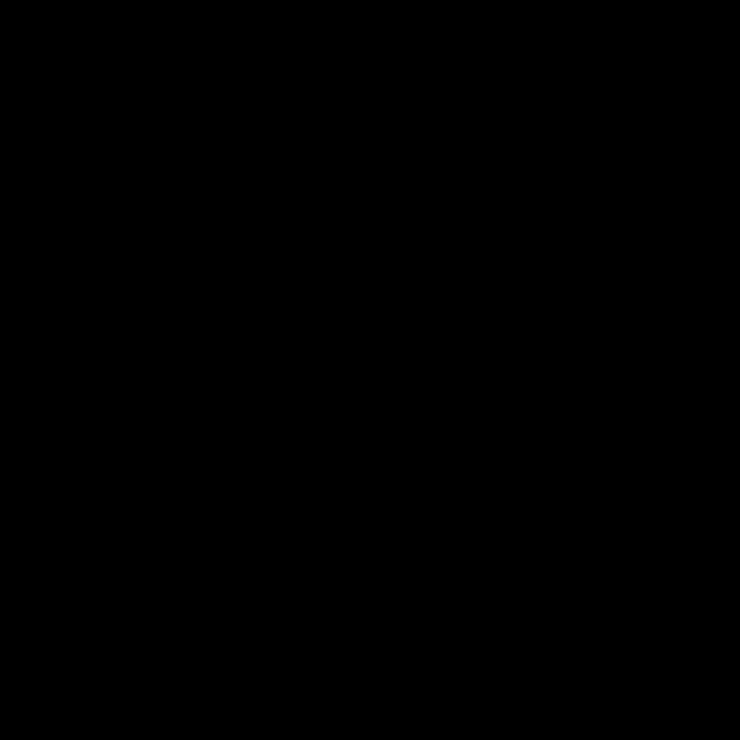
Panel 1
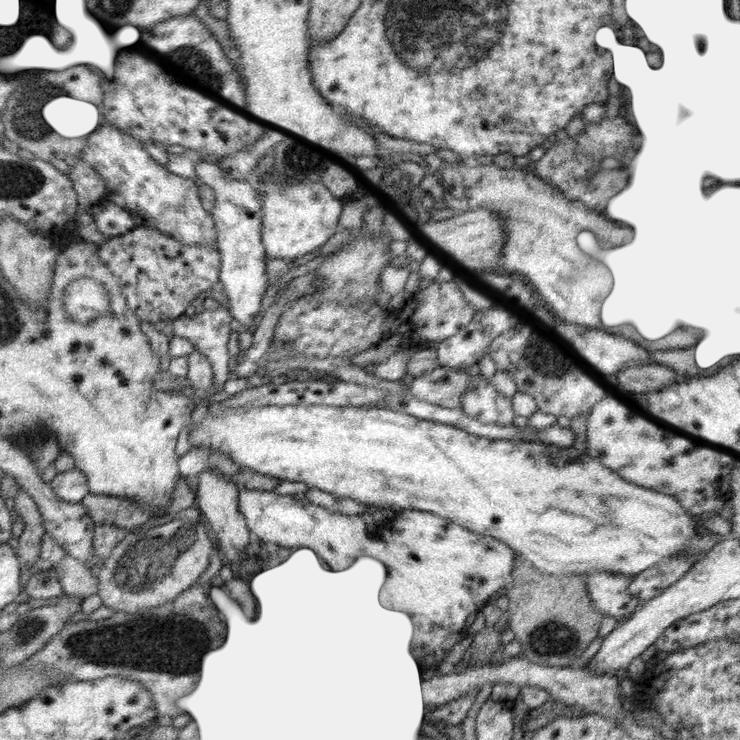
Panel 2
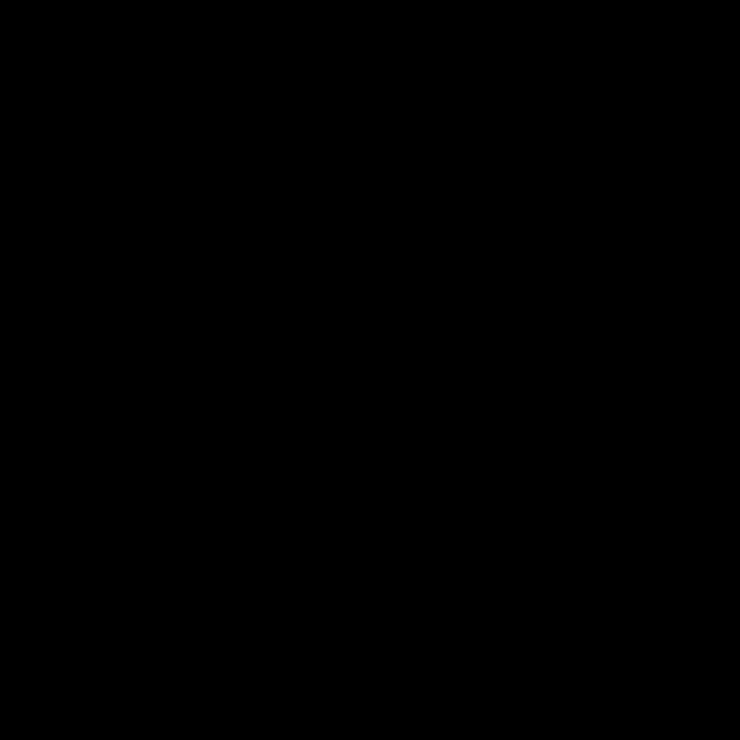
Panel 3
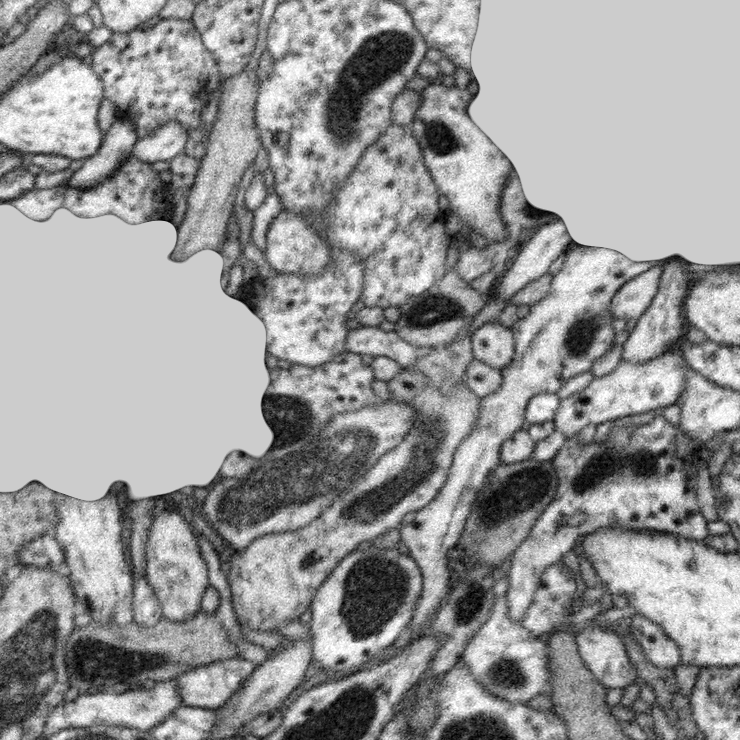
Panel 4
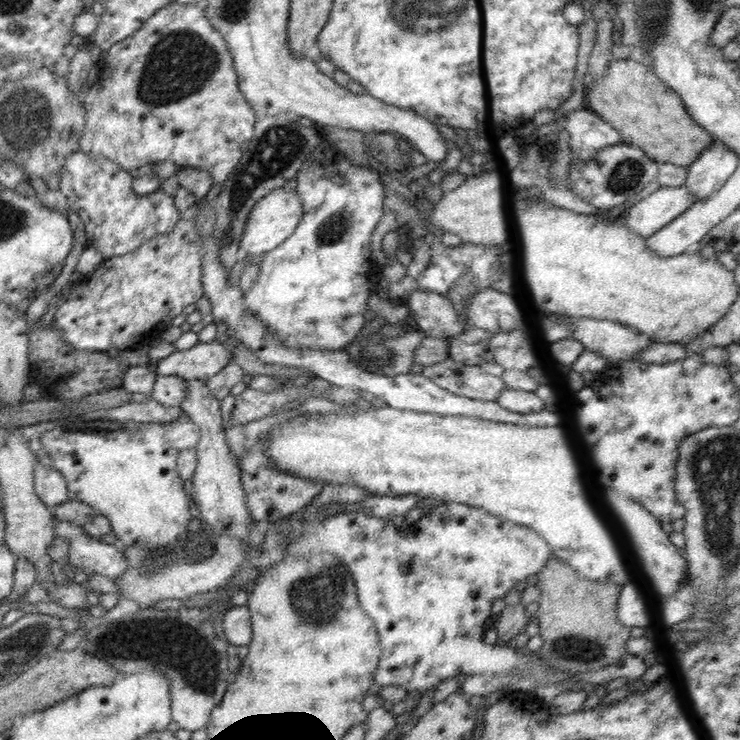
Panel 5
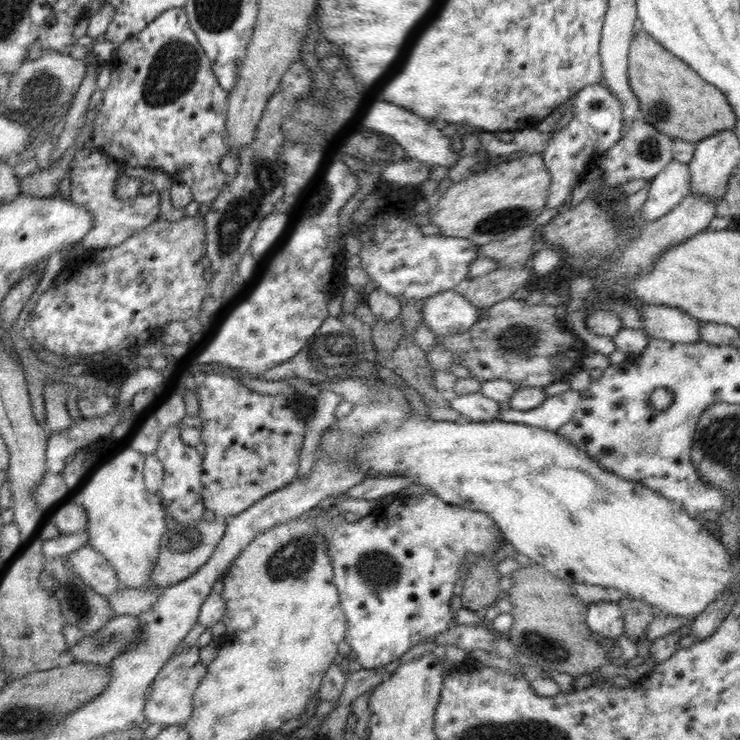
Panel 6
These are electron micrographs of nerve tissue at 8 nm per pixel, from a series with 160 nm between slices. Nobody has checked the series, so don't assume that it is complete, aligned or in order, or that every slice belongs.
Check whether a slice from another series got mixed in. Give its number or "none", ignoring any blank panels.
none

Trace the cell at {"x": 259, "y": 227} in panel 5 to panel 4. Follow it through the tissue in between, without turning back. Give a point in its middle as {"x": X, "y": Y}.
{"x": 291, "y": 246}

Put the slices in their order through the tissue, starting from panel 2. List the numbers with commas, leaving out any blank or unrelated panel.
2, 5, 6, 4

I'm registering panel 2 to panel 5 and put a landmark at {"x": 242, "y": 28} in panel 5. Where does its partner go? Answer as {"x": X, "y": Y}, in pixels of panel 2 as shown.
{"x": 248, "y": 50}

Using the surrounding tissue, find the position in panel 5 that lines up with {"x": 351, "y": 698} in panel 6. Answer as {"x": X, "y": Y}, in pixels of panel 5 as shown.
{"x": 374, "y": 734}

